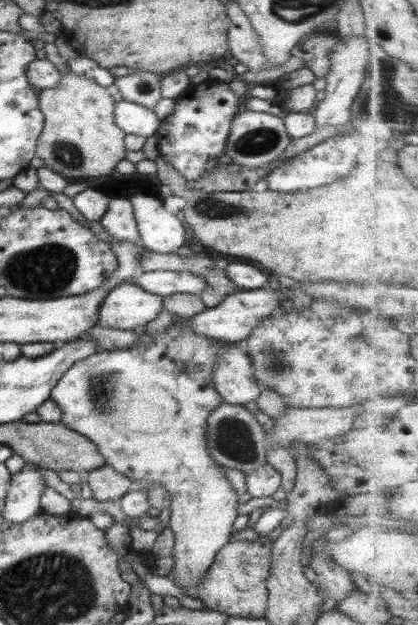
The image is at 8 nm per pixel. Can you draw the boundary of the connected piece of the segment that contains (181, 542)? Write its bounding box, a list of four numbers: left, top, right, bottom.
[49,316,238,593]

